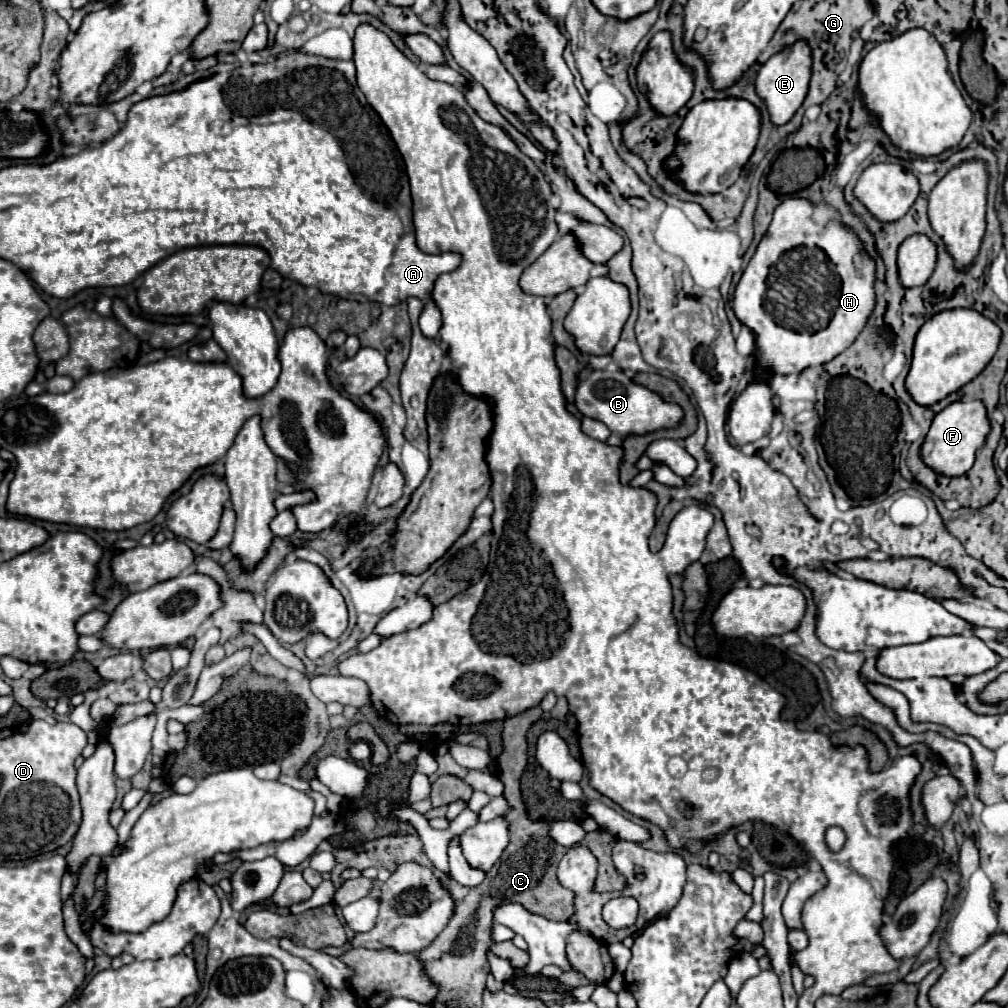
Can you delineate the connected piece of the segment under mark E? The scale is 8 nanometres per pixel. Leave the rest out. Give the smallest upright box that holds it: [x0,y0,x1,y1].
[756,42,810,126]

